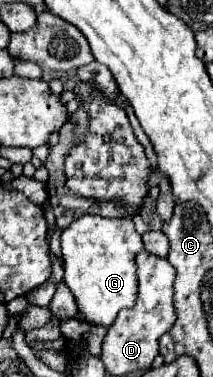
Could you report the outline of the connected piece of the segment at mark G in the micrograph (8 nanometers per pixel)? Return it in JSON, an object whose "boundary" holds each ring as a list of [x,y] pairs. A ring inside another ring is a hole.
{"boundary":[[[82,215],[62,231],[62,257],[64,257],[64,283],[70,287],[78,309],[90,325],[110,327],[124,307],[136,303],[136,269],[134,255],[144,247],[142,235],[134,229],[132,219],[108,219],[100,215]]]}

